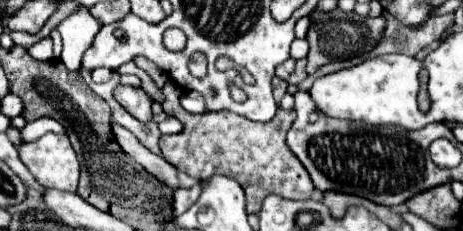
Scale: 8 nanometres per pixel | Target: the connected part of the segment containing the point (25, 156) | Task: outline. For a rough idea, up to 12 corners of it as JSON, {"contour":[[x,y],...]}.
{"contour":[[65,134],[19,146],[45,188],[77,192],[79,162]]}

